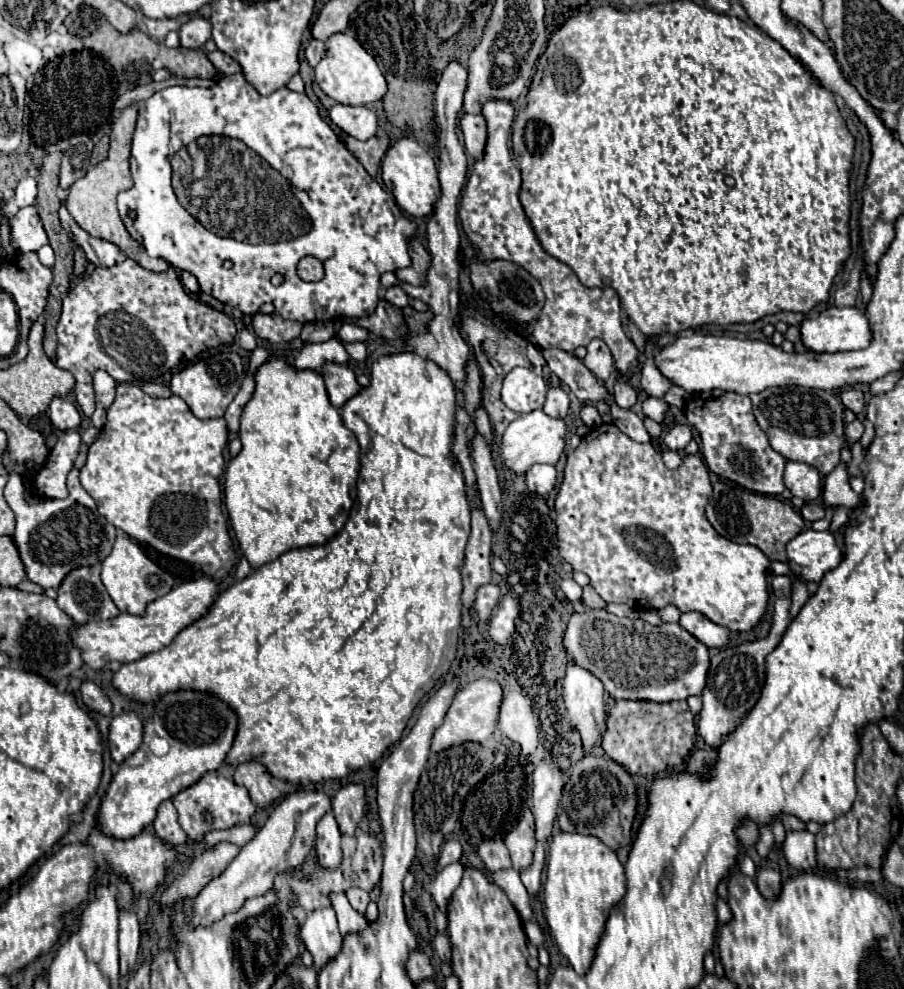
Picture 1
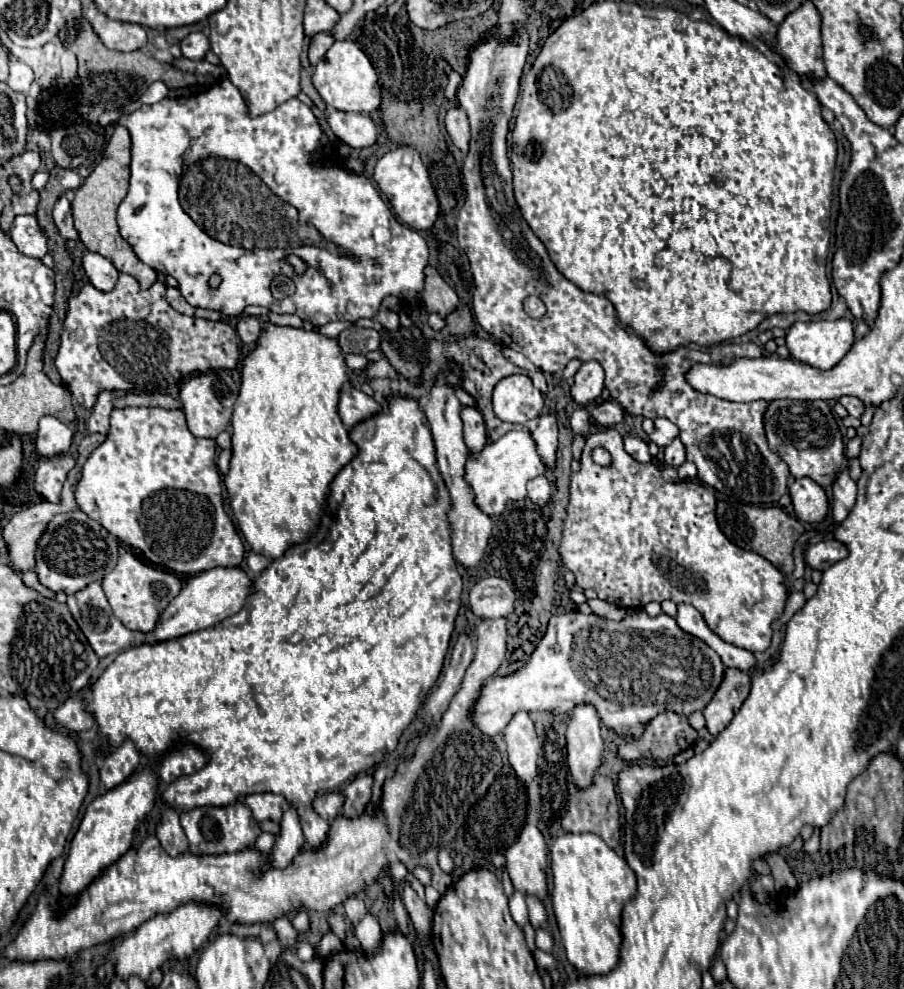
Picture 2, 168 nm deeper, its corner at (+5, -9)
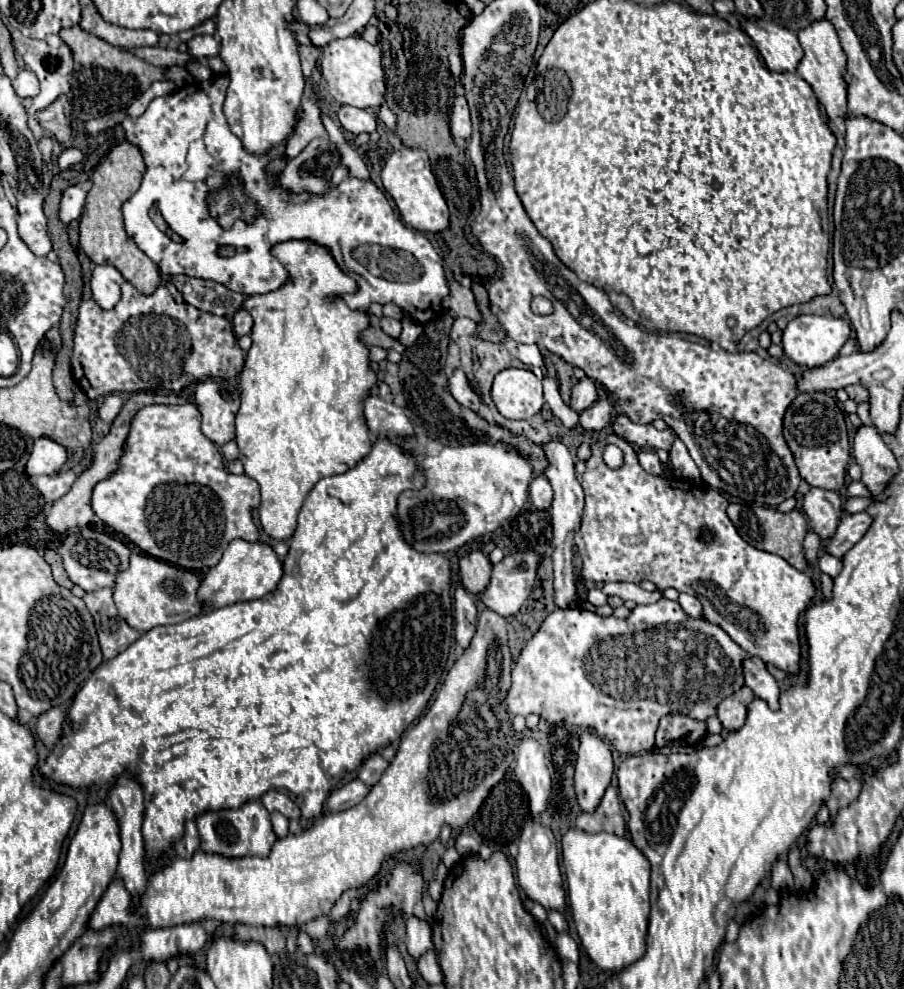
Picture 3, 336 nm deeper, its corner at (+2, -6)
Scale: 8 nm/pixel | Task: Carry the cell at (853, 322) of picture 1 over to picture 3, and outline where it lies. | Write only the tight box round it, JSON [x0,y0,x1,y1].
[782,316,850,368]

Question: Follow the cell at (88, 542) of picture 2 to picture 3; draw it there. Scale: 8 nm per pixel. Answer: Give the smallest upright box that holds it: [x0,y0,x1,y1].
[56,526,130,592]

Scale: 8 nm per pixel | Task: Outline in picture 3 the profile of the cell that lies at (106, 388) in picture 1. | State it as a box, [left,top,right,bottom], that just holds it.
[94,394,124,436]

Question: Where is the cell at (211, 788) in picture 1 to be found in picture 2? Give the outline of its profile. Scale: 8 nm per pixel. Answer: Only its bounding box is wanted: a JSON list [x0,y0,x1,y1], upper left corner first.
[181,801,261,855]

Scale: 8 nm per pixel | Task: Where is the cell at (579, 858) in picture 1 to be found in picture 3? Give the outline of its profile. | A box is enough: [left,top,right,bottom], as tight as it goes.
[564,828,650,972]

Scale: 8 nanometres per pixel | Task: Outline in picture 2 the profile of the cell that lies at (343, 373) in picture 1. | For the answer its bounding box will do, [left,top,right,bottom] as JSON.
[339,385,381,431]

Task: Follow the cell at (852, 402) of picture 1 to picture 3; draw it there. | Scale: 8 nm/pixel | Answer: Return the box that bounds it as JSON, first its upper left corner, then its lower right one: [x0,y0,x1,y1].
[844,384,868,404]

